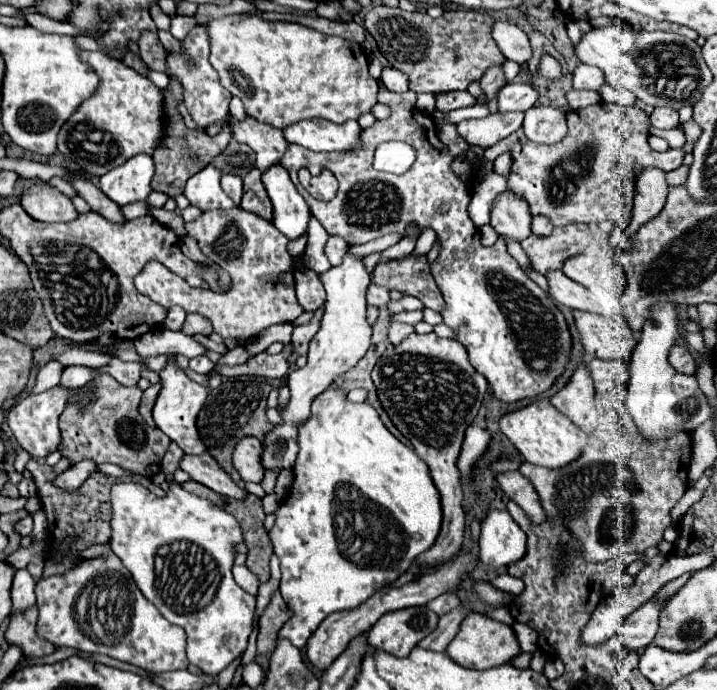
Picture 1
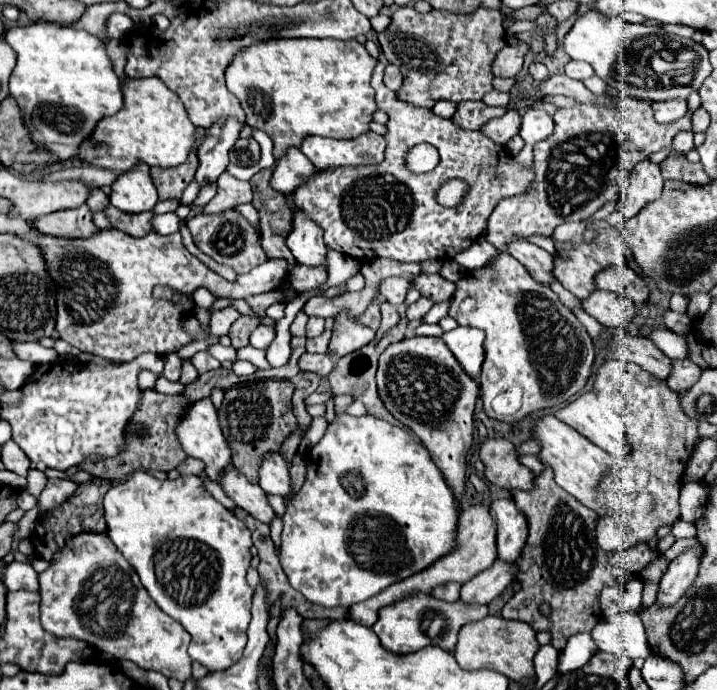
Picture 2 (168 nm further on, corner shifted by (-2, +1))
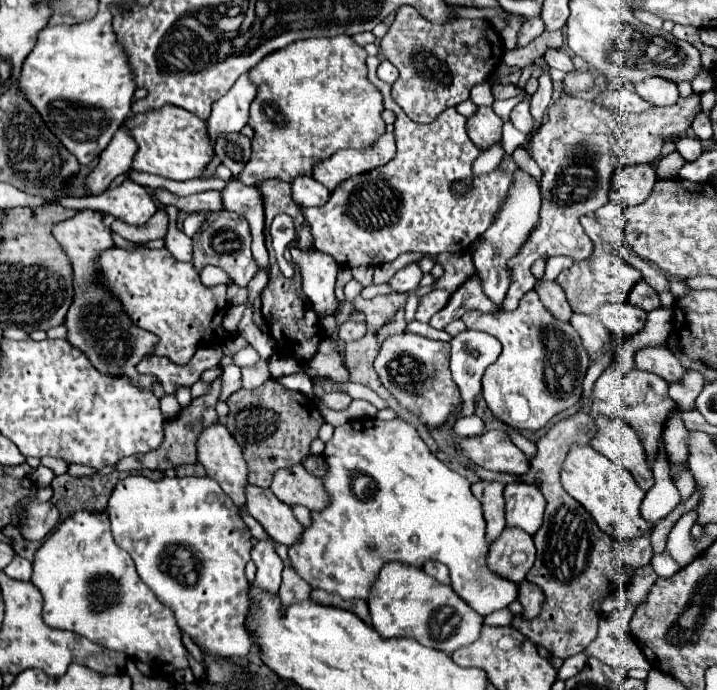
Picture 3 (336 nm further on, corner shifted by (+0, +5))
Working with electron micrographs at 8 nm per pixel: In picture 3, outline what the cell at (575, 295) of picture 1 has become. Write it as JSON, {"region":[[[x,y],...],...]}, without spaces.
{"region":[[[628,302],[600,306],[596,316],[608,330],[620,336],[632,336],[640,332],[646,322],[646,312],[638,310],[636,306],[630,306]]]}

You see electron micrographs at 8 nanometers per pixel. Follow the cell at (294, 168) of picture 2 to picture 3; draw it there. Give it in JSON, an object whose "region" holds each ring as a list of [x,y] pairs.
{"region":[[[302,174],[302,178],[294,178],[290,186],[292,186],[292,198],[298,206],[322,206],[330,194],[310,174]]]}

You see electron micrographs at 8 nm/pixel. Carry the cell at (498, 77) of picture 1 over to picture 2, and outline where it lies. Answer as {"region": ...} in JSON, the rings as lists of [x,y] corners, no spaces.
{"region":[[[520,40],[516,46],[506,46],[494,62],[494,76],[502,76],[502,78],[512,78],[520,72],[522,64],[524,64],[524,56],[528,52],[528,44],[524,40]]]}

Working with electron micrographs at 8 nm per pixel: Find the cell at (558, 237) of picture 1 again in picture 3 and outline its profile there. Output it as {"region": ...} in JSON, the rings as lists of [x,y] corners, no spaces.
{"region":[[[596,230],[596,248],[592,252],[590,258],[576,262],[572,268],[564,270],[558,274],[558,282],[566,292],[566,298],[572,306],[572,310],[582,312],[582,314],[594,314],[596,308],[604,302],[626,302],[626,296],[630,292],[630,288],[634,286],[634,282],[638,282],[642,278],[642,274],[630,266],[628,262],[624,262],[620,258],[618,246],[614,246],[612,242],[608,242],[606,236],[602,236],[600,230]]]}

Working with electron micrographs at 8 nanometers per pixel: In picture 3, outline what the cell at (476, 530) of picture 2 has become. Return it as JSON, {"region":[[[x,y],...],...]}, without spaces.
{"region":[[[480,480],[478,484],[472,486],[474,498],[478,498],[478,502],[482,502],[488,544],[492,544],[498,538],[498,534],[502,534],[502,530],[506,528],[502,490],[504,490],[502,484],[486,482],[486,480]]]}

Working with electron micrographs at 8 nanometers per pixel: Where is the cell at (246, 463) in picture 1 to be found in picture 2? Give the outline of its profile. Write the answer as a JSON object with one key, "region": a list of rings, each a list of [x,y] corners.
{"region":[[[268,454],[260,466],[260,488],[266,494],[274,494],[280,498],[292,496],[292,482],[288,464],[278,454]]]}

